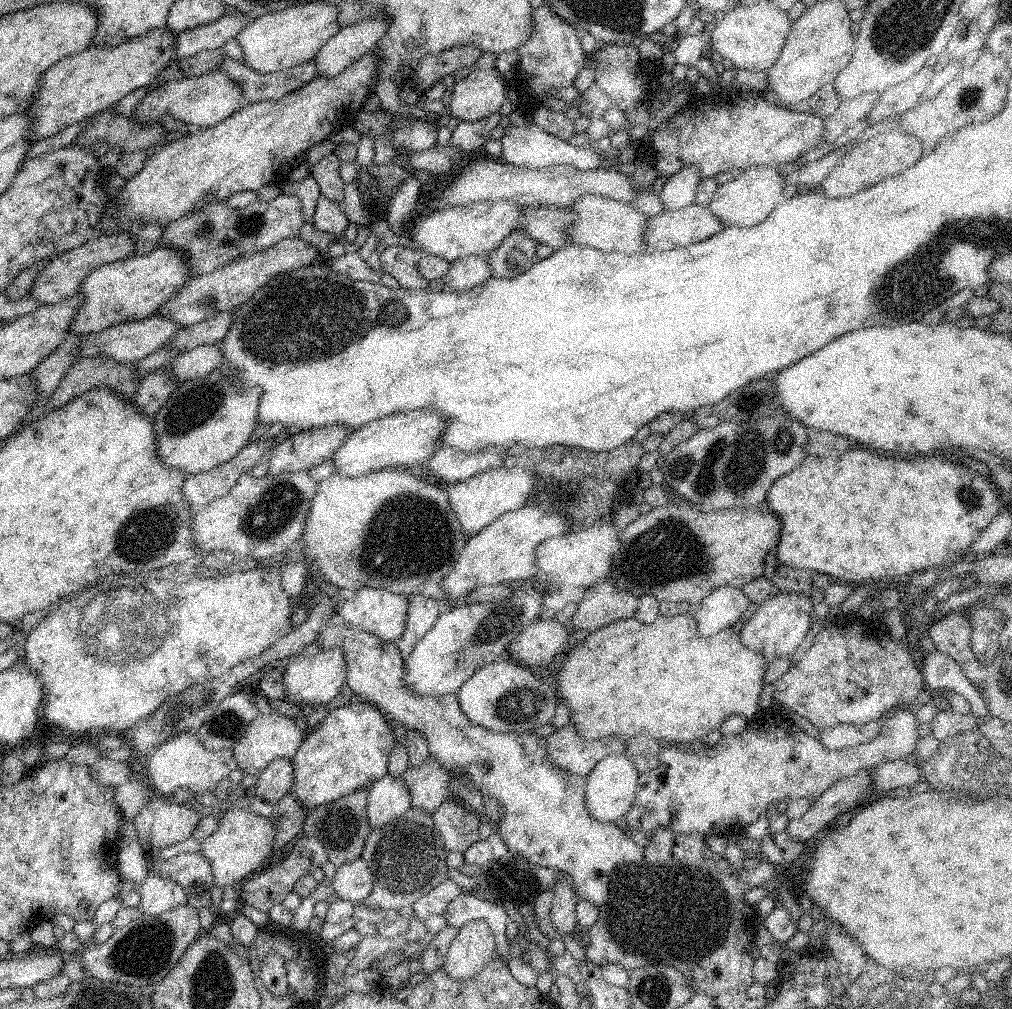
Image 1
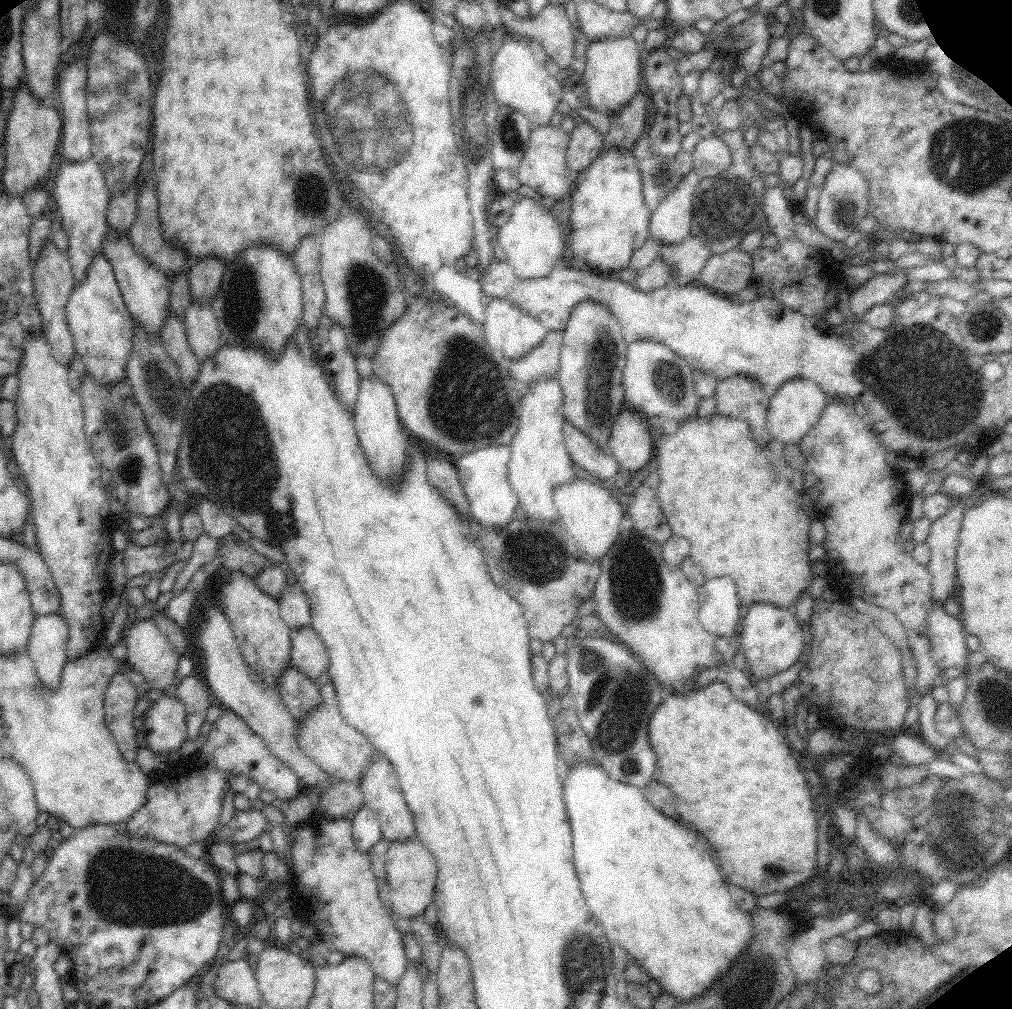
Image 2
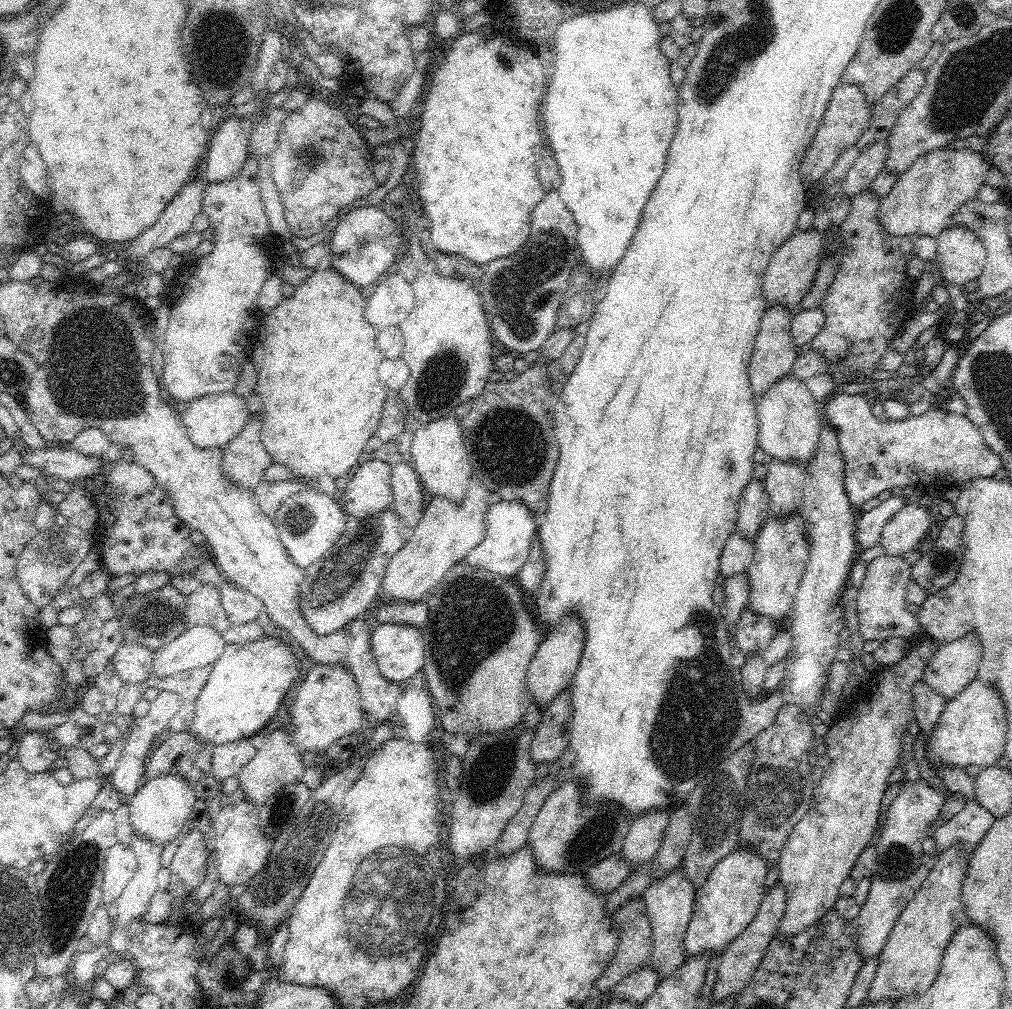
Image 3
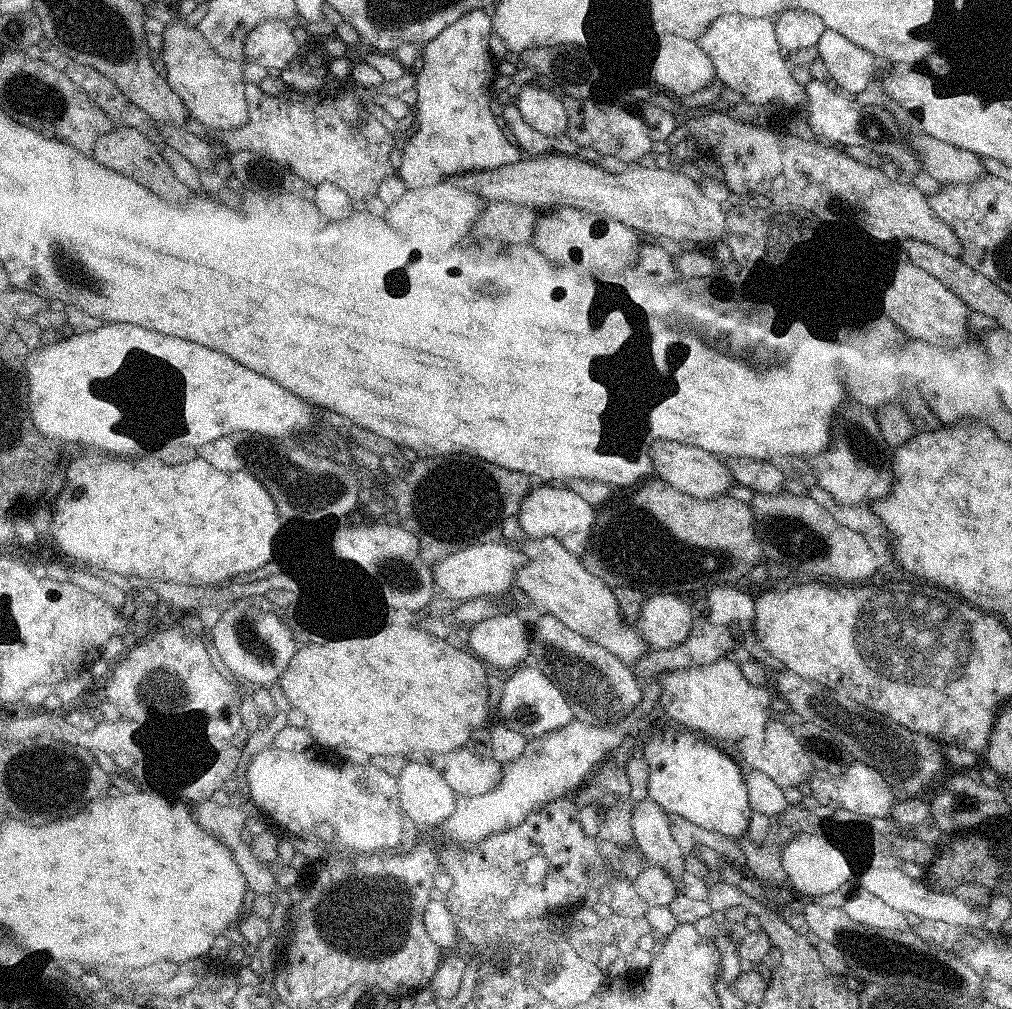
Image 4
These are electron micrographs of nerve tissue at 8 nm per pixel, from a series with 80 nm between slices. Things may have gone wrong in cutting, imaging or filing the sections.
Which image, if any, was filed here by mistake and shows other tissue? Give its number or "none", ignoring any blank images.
none

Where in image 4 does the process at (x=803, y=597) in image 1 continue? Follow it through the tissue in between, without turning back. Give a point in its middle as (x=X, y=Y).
(x=252, y=641)

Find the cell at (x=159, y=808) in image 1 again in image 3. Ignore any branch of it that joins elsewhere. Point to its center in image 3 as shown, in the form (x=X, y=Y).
(x=188, y=868)

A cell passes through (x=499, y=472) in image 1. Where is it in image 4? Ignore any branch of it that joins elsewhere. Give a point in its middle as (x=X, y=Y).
(x=546, y=511)

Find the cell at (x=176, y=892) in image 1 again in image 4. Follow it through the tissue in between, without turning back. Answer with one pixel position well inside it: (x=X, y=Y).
(x=864, y=907)

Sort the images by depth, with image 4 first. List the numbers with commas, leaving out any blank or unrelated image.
4, 3, 2, 1

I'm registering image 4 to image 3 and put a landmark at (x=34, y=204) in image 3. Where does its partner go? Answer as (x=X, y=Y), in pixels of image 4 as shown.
(x=198, y=967)

